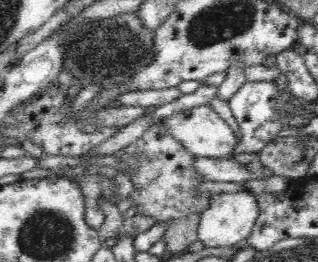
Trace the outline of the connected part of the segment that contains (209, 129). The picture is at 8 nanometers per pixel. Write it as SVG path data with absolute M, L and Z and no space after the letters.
M210 104L182 110L164 120L172 132L194 156L228 158L236 147L234 132Z

